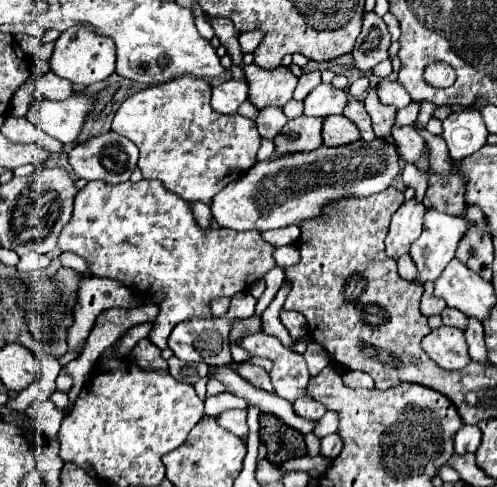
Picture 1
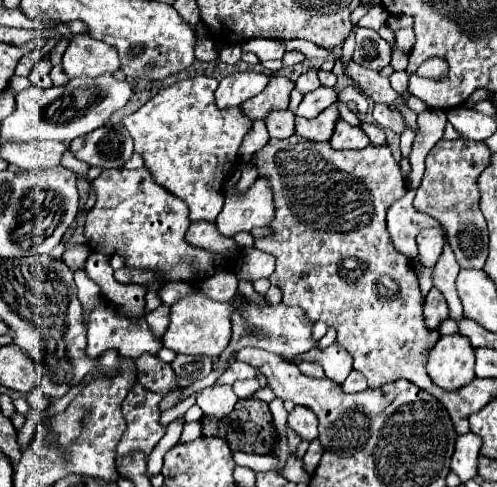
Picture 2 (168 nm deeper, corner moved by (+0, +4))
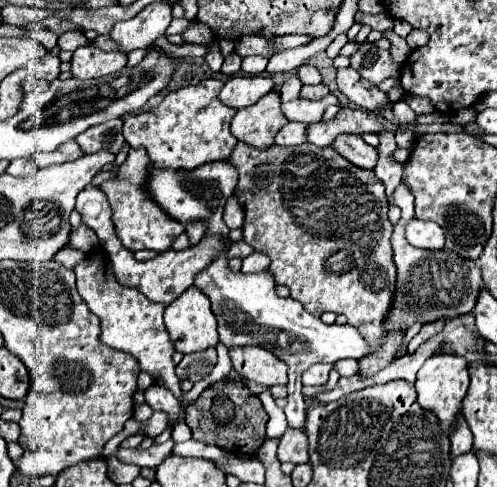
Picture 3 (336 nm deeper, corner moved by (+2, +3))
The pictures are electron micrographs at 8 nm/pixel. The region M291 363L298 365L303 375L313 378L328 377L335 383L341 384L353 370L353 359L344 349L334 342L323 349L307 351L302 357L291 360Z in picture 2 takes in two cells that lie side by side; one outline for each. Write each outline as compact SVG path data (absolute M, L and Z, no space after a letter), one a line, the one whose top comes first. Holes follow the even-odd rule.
M336 342L322 351L318 348L307 351L307 354L303 354L302 357L291 360L291 363L298 365L303 361L319 363L323 368L325 377L338 384L344 382L353 370L353 359L350 353L344 347L337 345Z
M303 361L303 363L298 364L298 369L303 375L313 378L325 377L323 368L316 362Z

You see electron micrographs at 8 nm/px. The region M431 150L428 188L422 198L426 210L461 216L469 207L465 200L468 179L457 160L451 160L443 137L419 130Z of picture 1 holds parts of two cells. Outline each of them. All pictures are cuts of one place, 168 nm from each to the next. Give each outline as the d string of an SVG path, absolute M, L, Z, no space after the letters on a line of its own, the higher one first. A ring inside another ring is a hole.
M425 128L424 130L419 130L419 134L422 139L425 139L426 146L430 147L431 150L429 172L449 172L451 157L447 146L445 146L443 137L433 135Z
M450 160L447 173L429 172L428 188L422 198L426 210L461 216L469 207L465 200L468 179L457 160Z

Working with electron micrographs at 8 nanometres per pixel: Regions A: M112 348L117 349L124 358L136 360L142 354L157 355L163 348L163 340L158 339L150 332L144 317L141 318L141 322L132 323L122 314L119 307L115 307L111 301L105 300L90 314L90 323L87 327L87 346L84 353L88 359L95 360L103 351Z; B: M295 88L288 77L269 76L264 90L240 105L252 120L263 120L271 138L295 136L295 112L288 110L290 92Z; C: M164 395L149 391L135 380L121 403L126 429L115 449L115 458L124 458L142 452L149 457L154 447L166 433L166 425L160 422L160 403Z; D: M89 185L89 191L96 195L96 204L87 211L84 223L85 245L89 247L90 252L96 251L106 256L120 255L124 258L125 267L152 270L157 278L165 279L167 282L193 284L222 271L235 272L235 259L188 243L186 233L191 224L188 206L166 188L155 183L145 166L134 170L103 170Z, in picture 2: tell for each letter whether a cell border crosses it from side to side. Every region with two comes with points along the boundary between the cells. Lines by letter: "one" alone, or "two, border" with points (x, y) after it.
A: one
B: two, border (287, 109), (273, 109), (262, 119)
C: one
D: one

